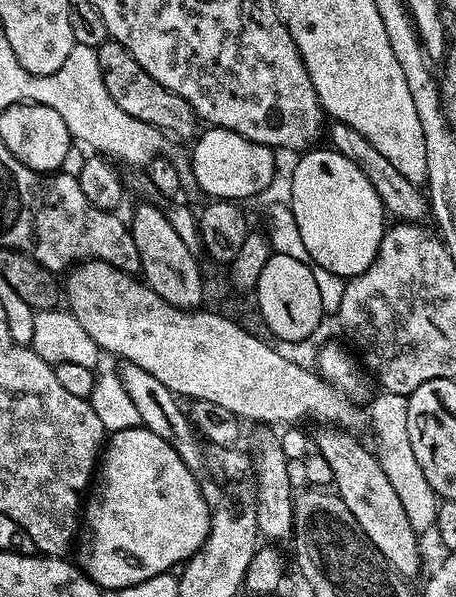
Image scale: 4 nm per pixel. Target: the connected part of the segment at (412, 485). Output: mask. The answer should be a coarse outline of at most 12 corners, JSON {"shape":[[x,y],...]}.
{"shape":[[409,397],[369,406],[376,456],[417,533],[437,524],[440,499],[412,452]]}

